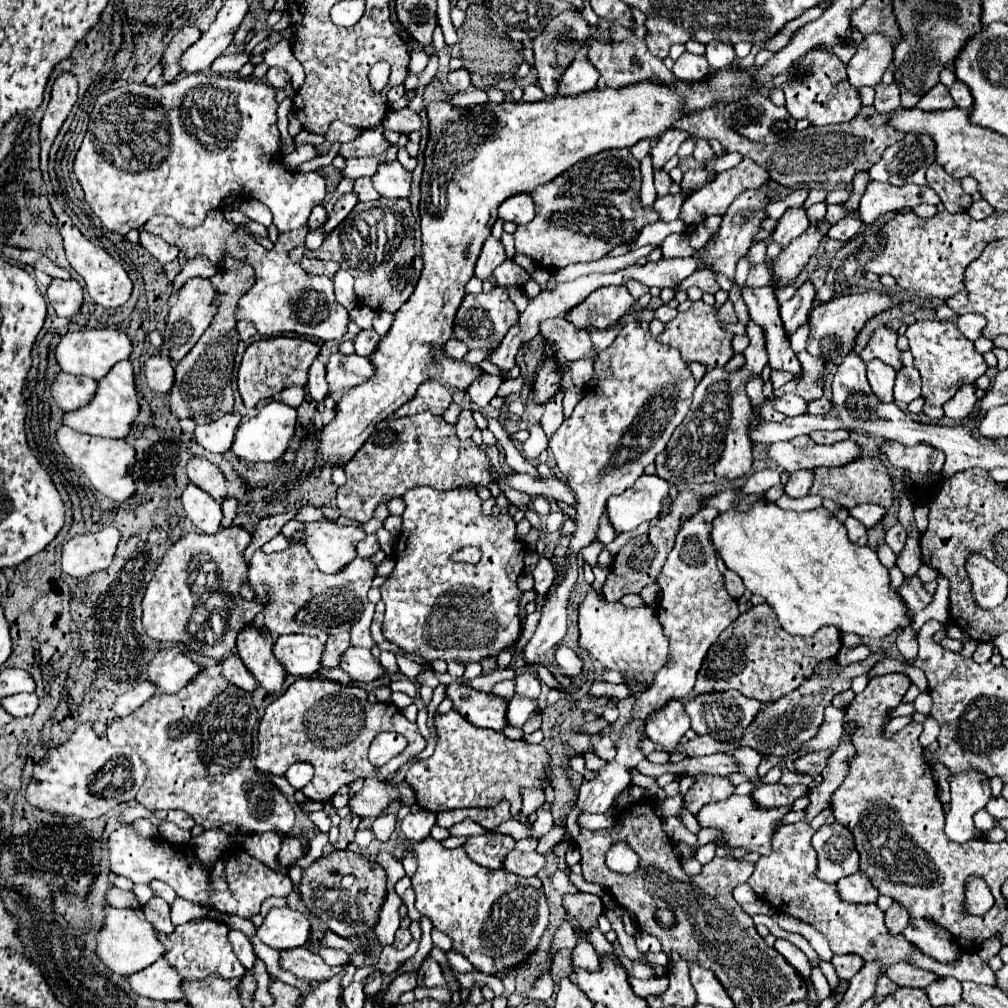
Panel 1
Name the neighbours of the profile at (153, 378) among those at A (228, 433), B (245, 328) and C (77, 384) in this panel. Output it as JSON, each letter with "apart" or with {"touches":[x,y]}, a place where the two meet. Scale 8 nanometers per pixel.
{"A":"apart","B":"apart","C":"apart"}

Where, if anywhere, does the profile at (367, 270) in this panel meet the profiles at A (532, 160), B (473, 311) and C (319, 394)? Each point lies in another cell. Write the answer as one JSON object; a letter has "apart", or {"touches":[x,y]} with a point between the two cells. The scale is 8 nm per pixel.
{"A":{"touches":[415,285]},"B":"apart","C":"apart"}

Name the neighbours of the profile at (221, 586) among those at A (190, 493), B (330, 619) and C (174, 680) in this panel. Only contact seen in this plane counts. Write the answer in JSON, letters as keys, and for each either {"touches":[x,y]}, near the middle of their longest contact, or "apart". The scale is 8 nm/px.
{"A":{"touches":[206,533]},"B":{"touches":[247,572]},"C":{"touches":[178,643]}}

